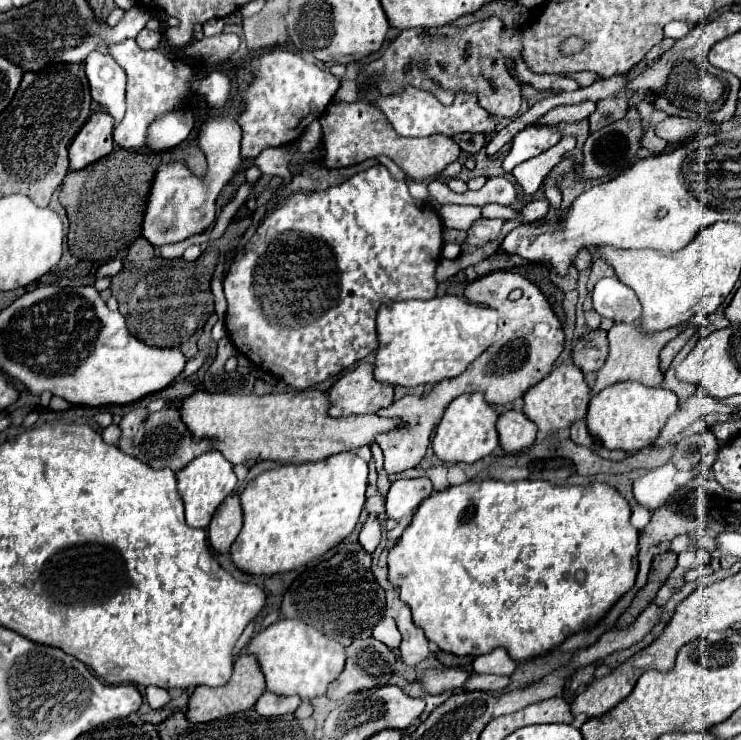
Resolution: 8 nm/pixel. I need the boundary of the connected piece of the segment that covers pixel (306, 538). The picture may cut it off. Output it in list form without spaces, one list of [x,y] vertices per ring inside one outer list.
[[[355,452],[267,470],[241,492],[243,528],[233,544],[233,564],[249,574],[291,572],[341,544],[357,526],[365,506],[367,464]]]

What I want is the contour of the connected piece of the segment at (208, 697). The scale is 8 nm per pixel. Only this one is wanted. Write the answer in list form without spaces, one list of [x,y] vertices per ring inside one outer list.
[[[241,654],[237,656],[237,664],[233,670],[231,680],[225,686],[219,688],[211,688],[211,686],[197,686],[193,696],[189,698],[189,706],[187,706],[187,718],[191,722],[209,722],[209,720],[217,720],[221,716],[233,714],[233,712],[243,712],[255,706],[255,702],[259,700],[259,696],[265,692],[265,678],[263,672],[259,668],[259,662],[253,654]]]

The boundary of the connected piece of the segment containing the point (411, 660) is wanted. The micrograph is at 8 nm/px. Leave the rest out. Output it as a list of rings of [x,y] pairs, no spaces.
[[[407,604],[401,606],[401,610],[399,610],[395,622],[397,622],[399,632],[403,634],[403,642],[401,642],[401,646],[399,646],[403,660],[405,660],[407,664],[411,664],[411,666],[419,664],[419,662],[429,654],[429,642],[427,642],[423,630],[413,624],[411,612],[409,612],[409,606],[407,606]]]

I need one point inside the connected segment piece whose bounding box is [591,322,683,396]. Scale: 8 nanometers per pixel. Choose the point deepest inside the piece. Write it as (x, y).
(633, 355)

